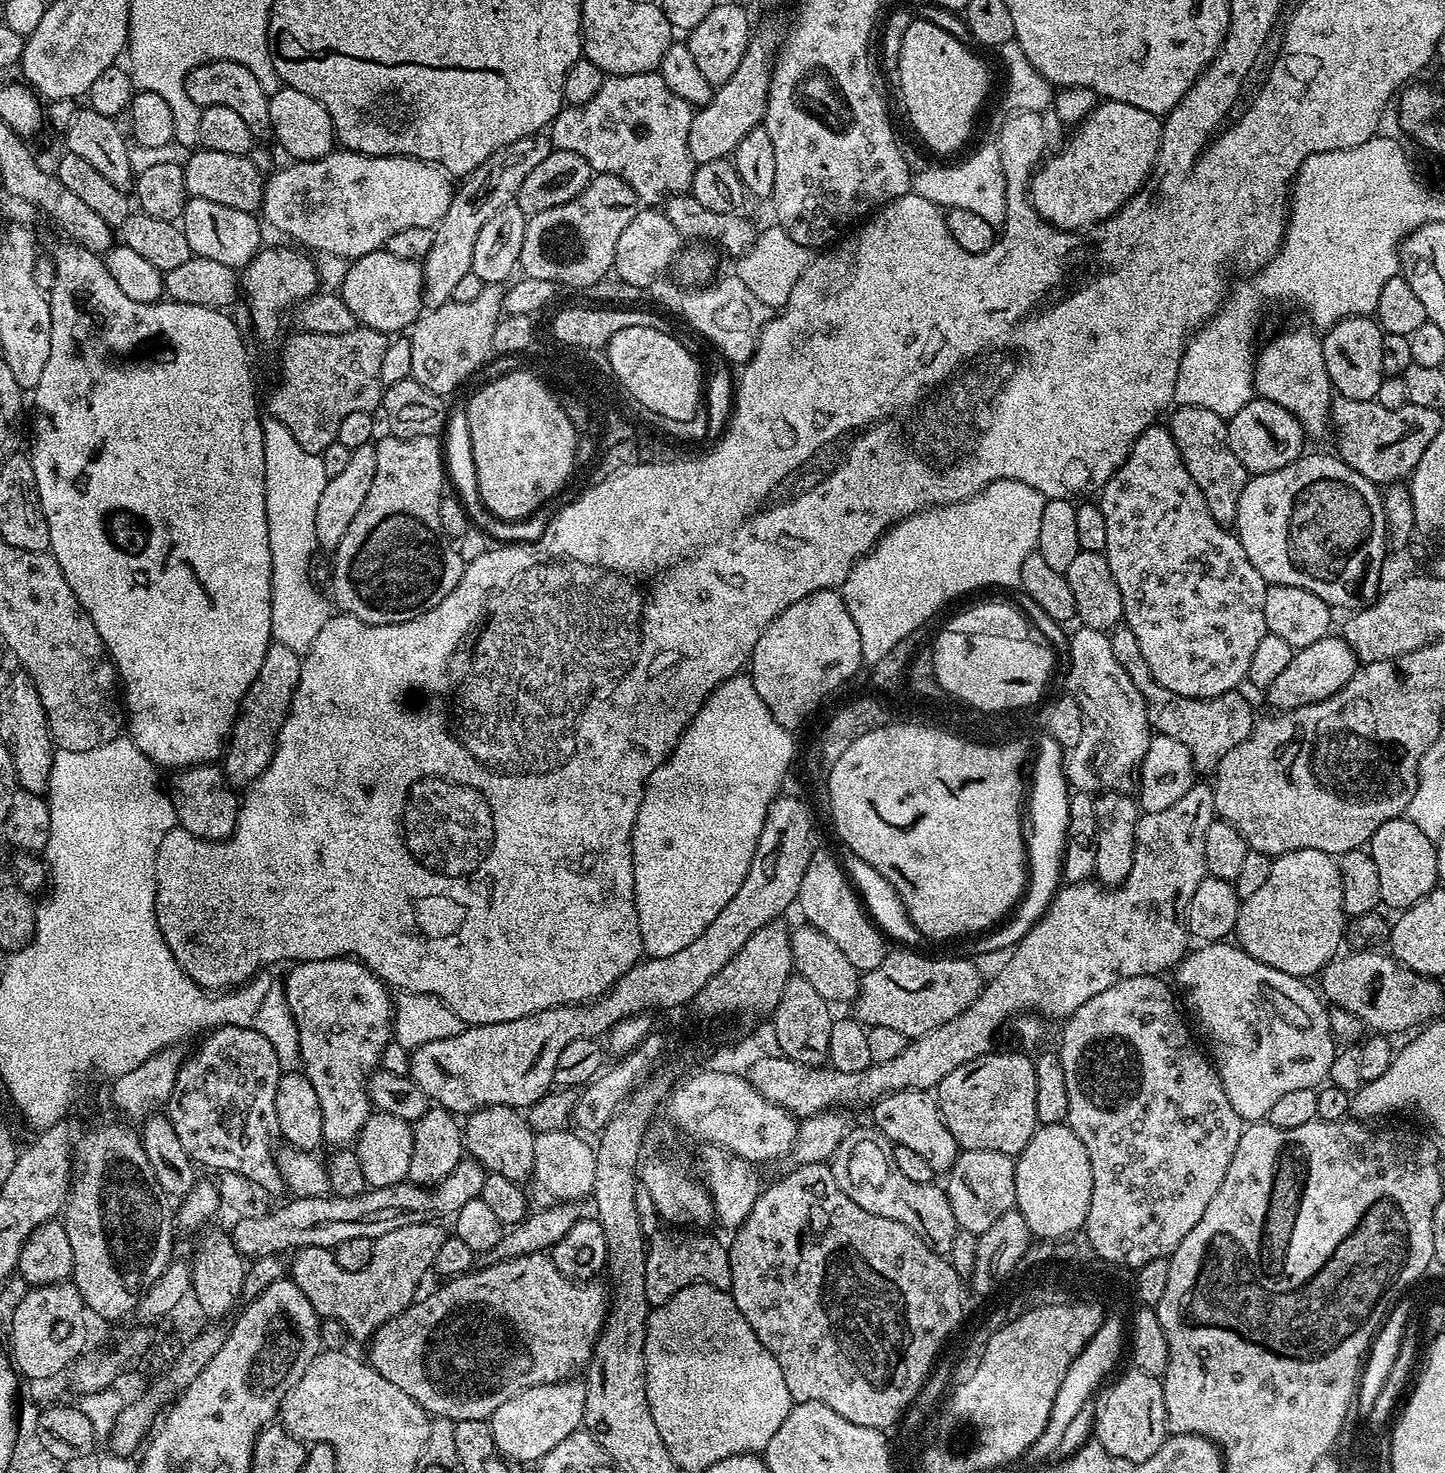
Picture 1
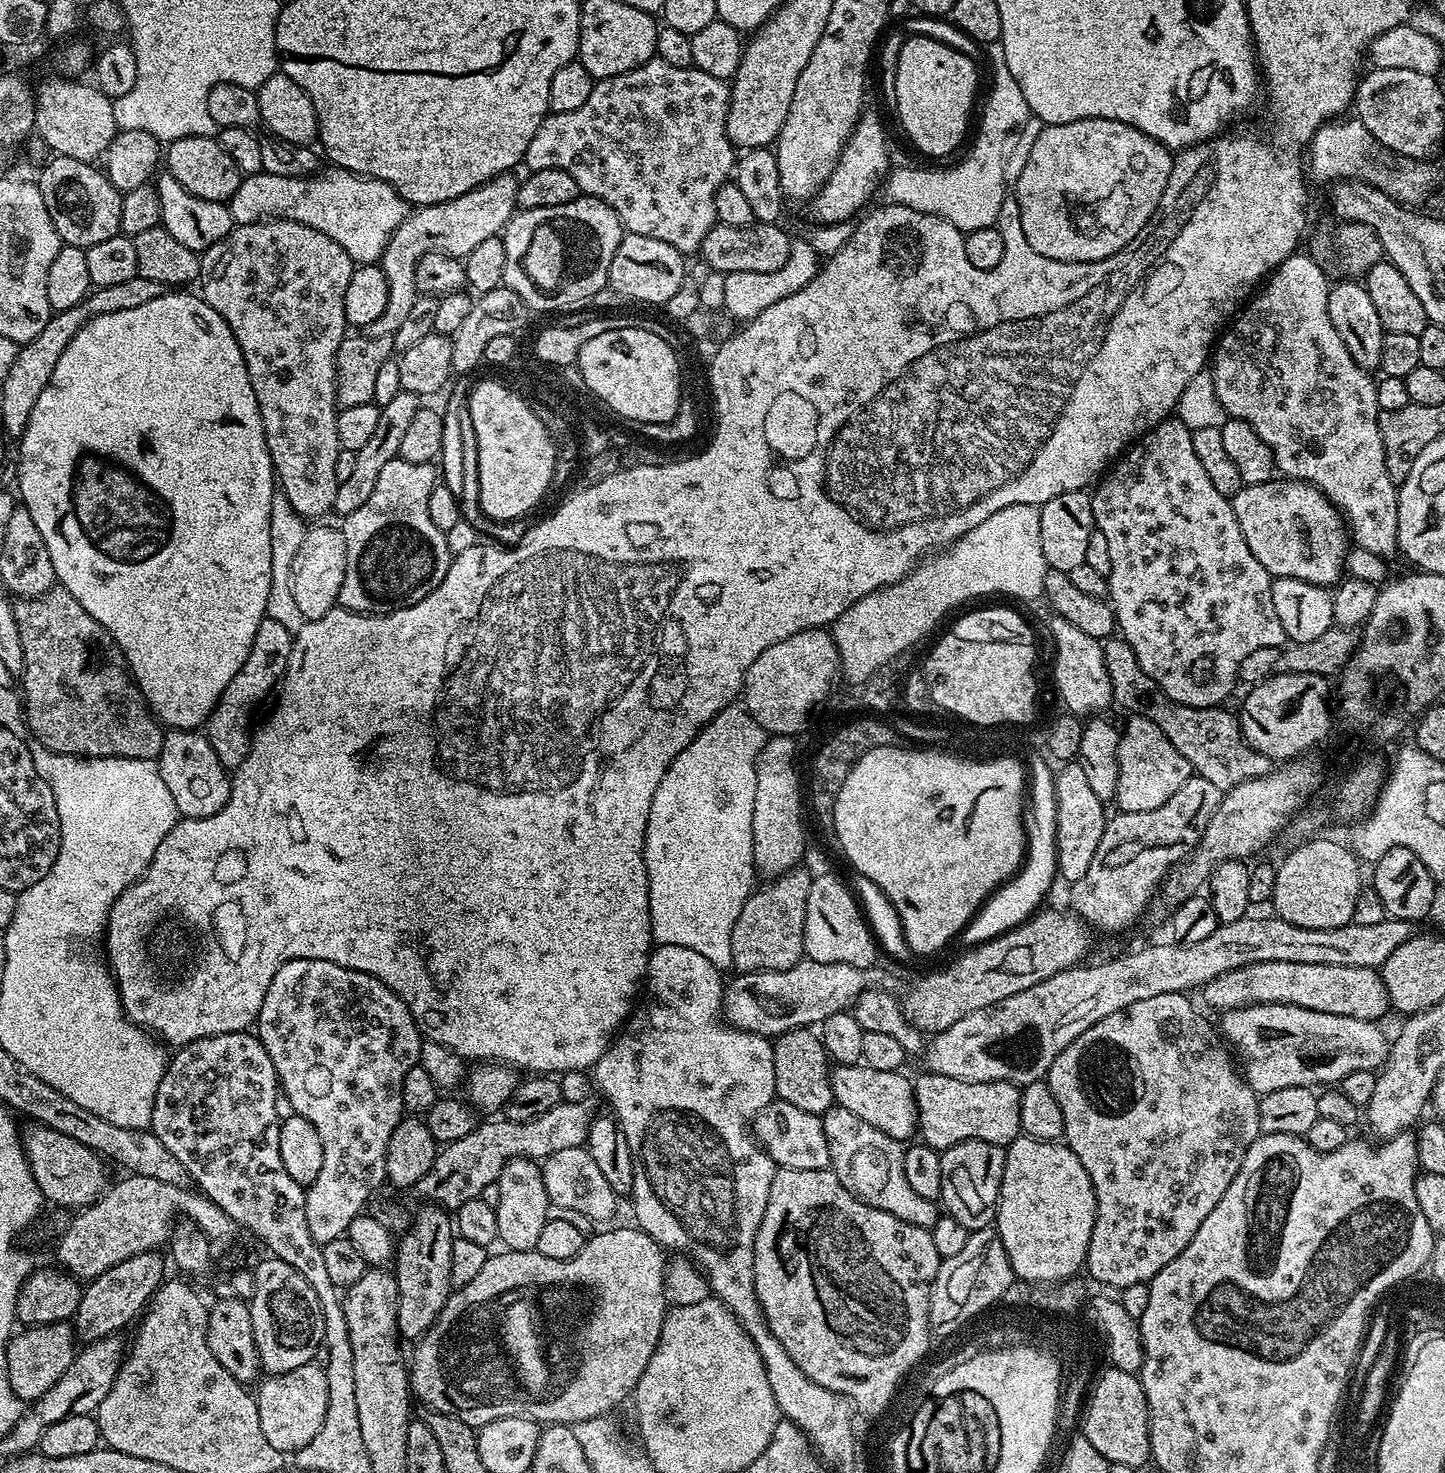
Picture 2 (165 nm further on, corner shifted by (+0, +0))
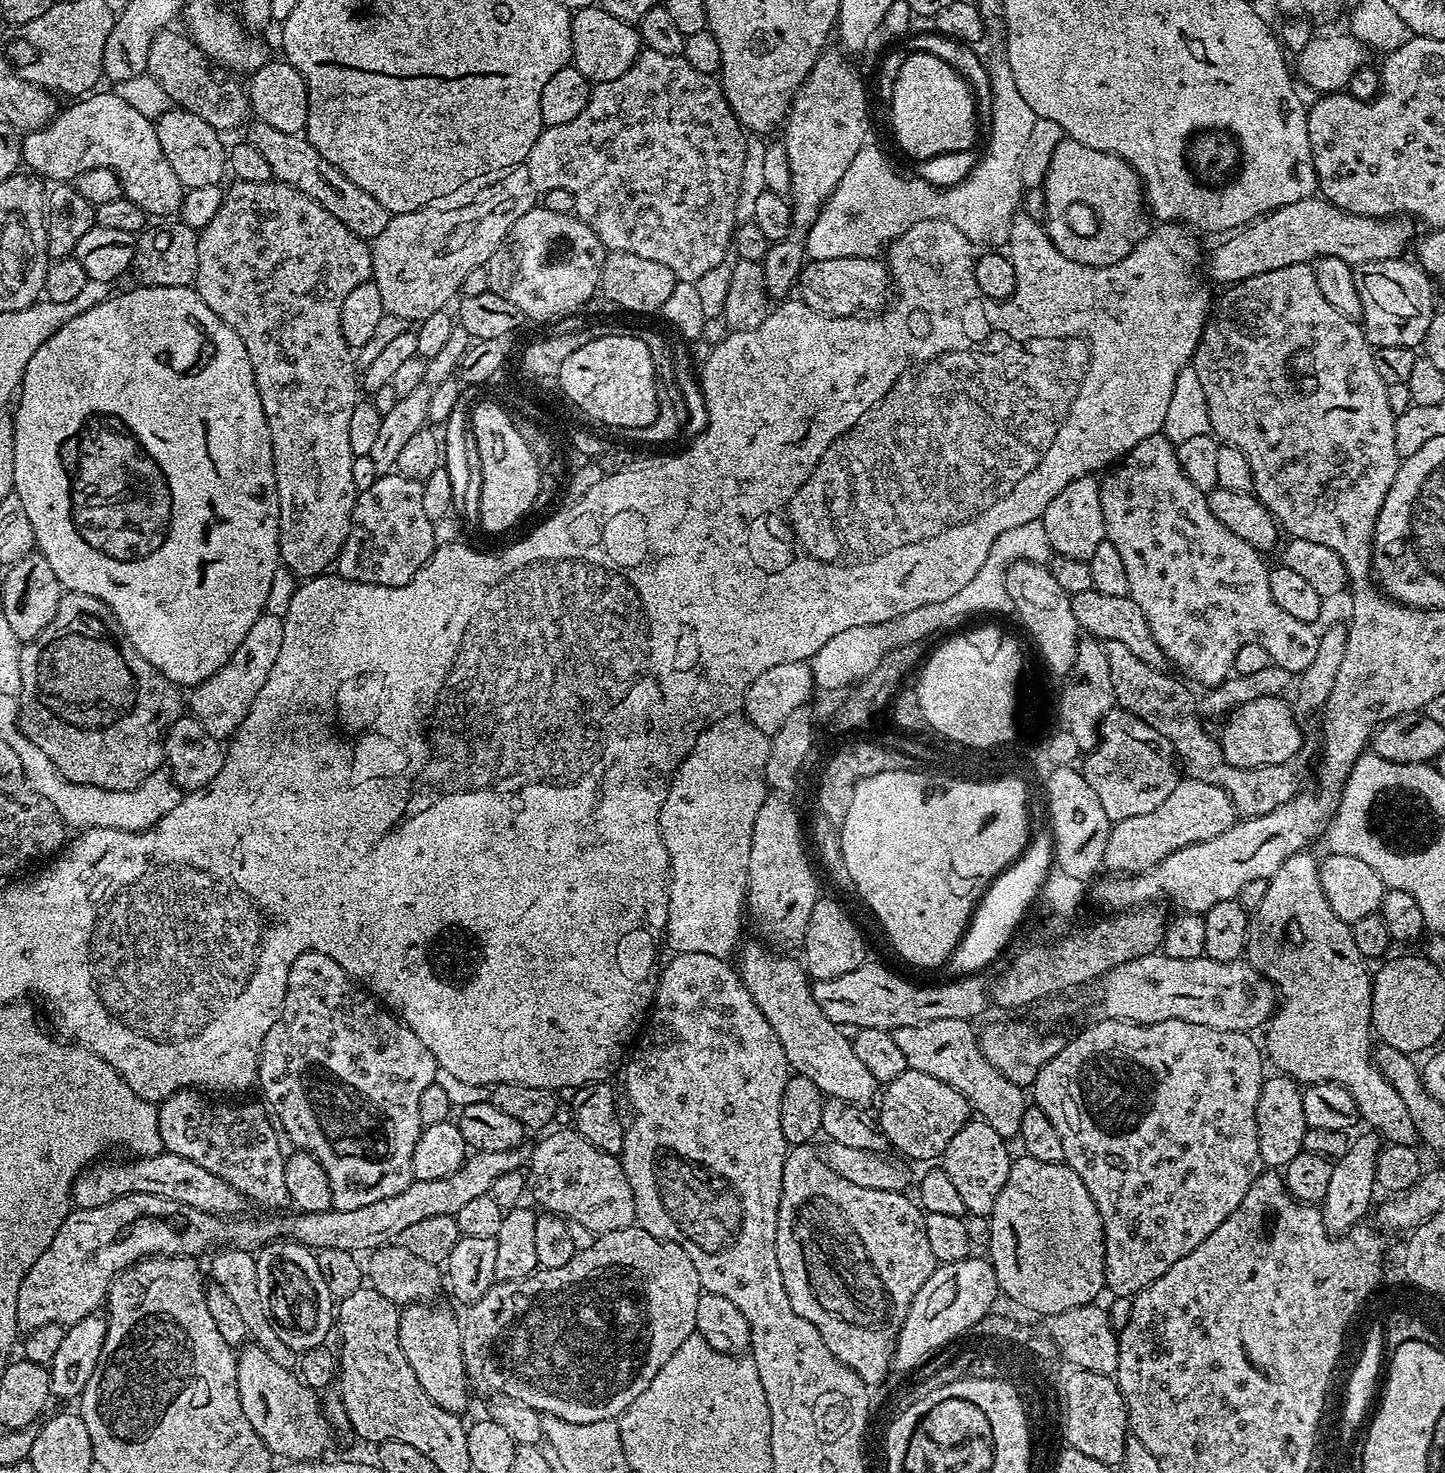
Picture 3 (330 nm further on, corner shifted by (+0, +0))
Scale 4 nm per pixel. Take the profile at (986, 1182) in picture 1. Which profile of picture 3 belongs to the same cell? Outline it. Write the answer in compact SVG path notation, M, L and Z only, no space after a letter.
M982 1118L969 1119L962 1125L958 1134L950 1138L950 1146L946 1146L942 1157L942 1167L950 1182L958 1189L962 1198L965 1213L973 1212L976 1216L991 1217L994 1202L998 1202L998 1194L1002 1194L1002 1186L1006 1186L1006 1178L1010 1174L1010 1166L1014 1159L1013 1153L1008 1153L1005 1137L994 1130Z

